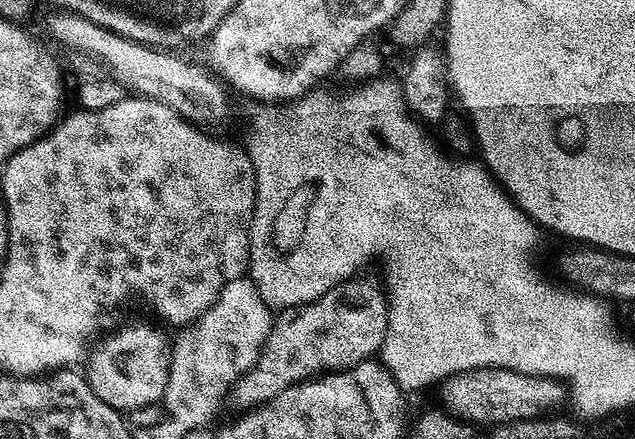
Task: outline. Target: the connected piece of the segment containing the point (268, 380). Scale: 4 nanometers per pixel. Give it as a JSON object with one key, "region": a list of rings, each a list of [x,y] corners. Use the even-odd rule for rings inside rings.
{"region":[[[356,275],[315,301],[282,310],[274,318],[271,334],[257,363],[229,394],[230,400],[240,405],[240,410],[263,405],[302,381],[351,369],[357,363],[372,360],[380,352],[386,335],[387,295],[363,276]]]}

